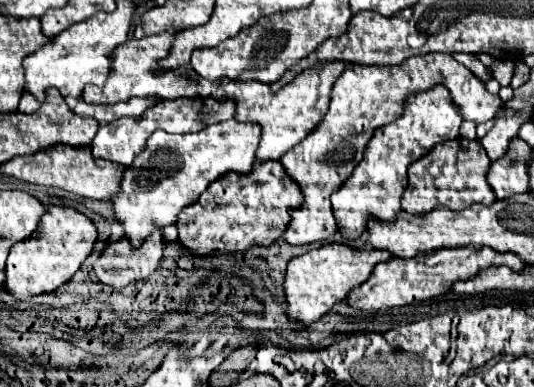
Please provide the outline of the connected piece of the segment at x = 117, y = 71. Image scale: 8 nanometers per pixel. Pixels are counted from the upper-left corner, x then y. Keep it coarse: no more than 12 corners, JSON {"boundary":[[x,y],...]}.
{"boundary":[[132,38],[112,52],[106,84],[86,86],[88,104],[128,98],[198,98],[190,64],[160,68],[170,44]]}

